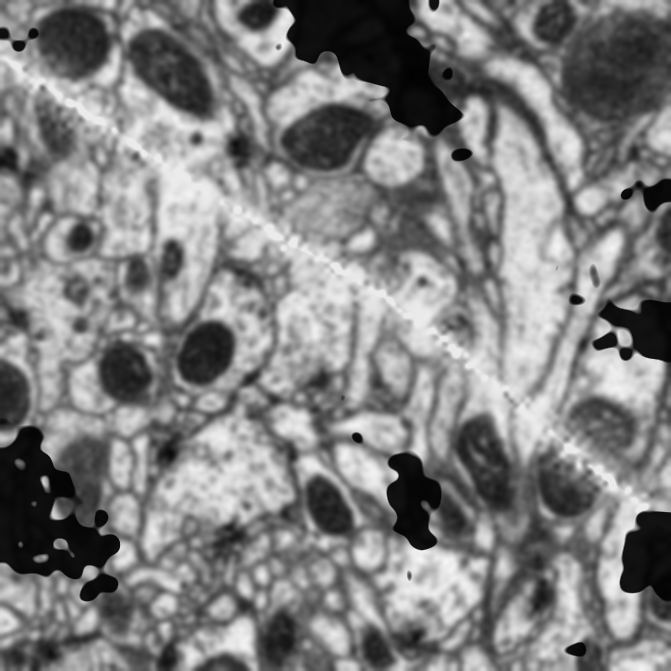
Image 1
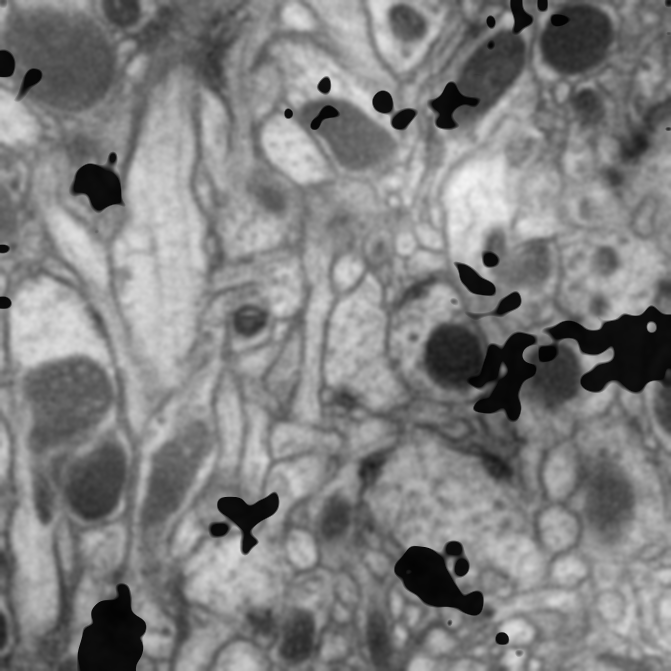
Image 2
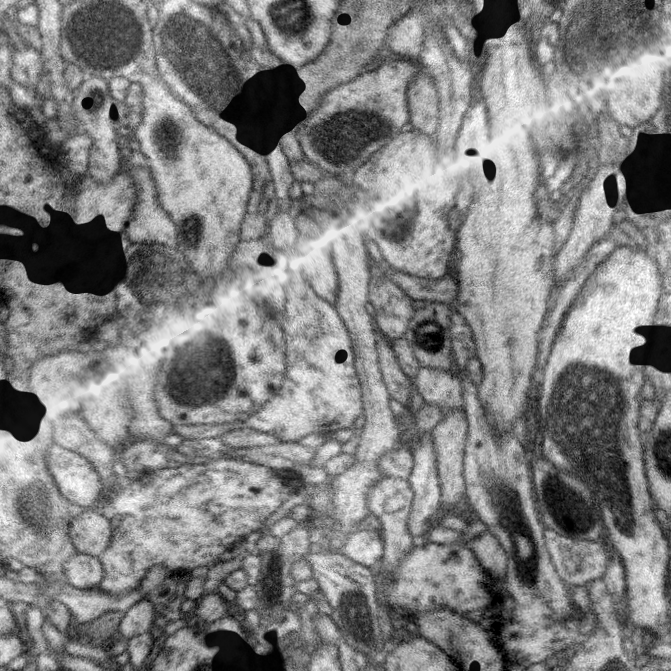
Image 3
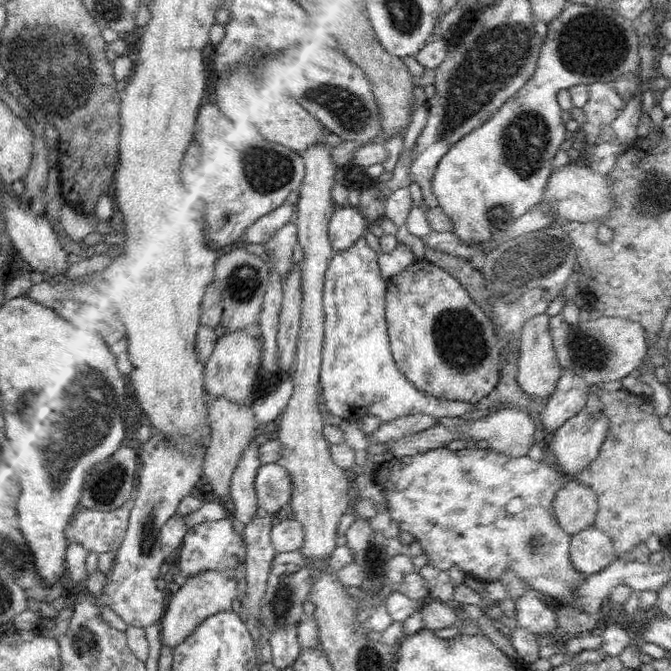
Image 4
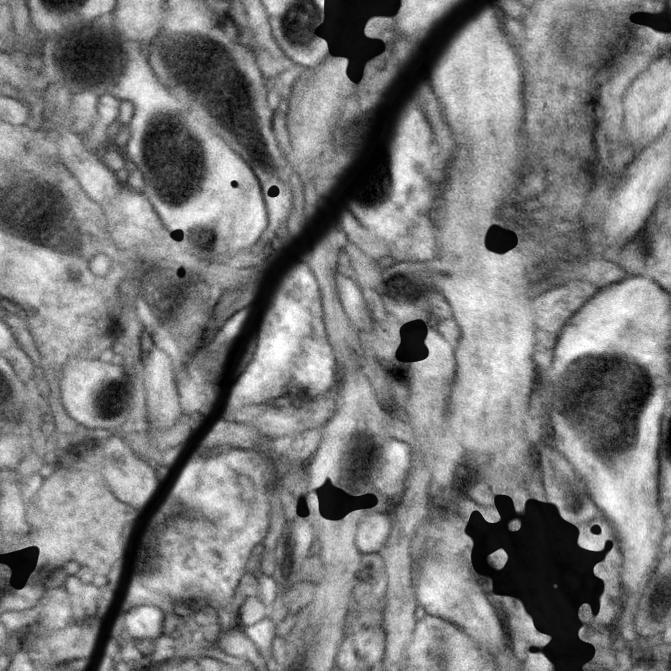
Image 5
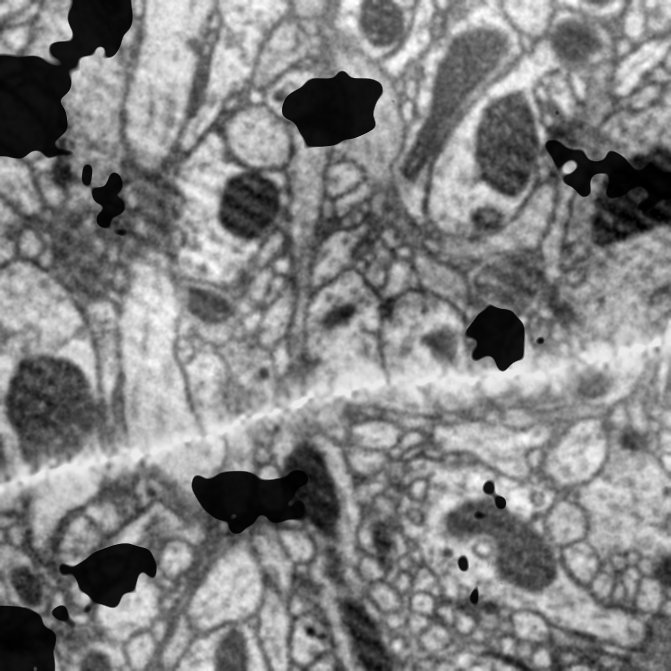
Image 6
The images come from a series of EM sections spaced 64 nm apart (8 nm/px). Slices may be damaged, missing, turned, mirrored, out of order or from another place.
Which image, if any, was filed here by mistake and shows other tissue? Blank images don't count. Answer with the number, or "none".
none

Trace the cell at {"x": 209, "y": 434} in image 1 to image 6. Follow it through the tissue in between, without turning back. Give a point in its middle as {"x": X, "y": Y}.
{"x": 465, "y": 504}

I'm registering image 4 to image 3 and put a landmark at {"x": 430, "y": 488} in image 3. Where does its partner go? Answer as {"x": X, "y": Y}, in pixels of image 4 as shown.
{"x": 241, "y": 469}

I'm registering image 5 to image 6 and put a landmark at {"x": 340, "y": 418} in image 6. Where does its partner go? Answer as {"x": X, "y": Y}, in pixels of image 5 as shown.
{"x": 318, "y": 402}

